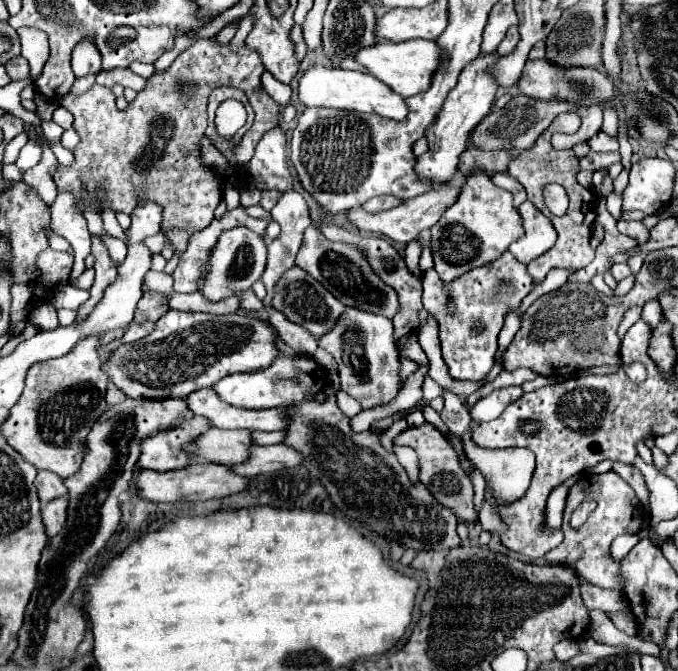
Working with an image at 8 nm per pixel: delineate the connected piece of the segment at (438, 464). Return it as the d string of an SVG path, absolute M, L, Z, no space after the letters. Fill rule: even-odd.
M431 423L409 427L395 437L395 445L407 445L417 451L419 465L421 465L419 479L443 507L449 507L457 515L457 519L461 519L463 523L471 523L477 519L473 509L473 483L461 469L459 455L453 449L451 441L439 429L435 429Z

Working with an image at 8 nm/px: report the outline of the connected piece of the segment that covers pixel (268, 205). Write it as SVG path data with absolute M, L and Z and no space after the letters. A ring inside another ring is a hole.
M263 190L260 201L261 206L270 212L271 209L273 209L273 207L277 204L280 195L280 192L276 190Z

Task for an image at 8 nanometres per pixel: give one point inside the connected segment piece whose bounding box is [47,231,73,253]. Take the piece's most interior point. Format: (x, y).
(58, 243)

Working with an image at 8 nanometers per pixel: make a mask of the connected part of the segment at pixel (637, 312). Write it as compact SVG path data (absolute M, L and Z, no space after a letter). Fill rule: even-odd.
M634 306L625 313L623 321L620 323L617 331L617 334L621 340L623 339L628 329L641 318L641 312L641 307Z

